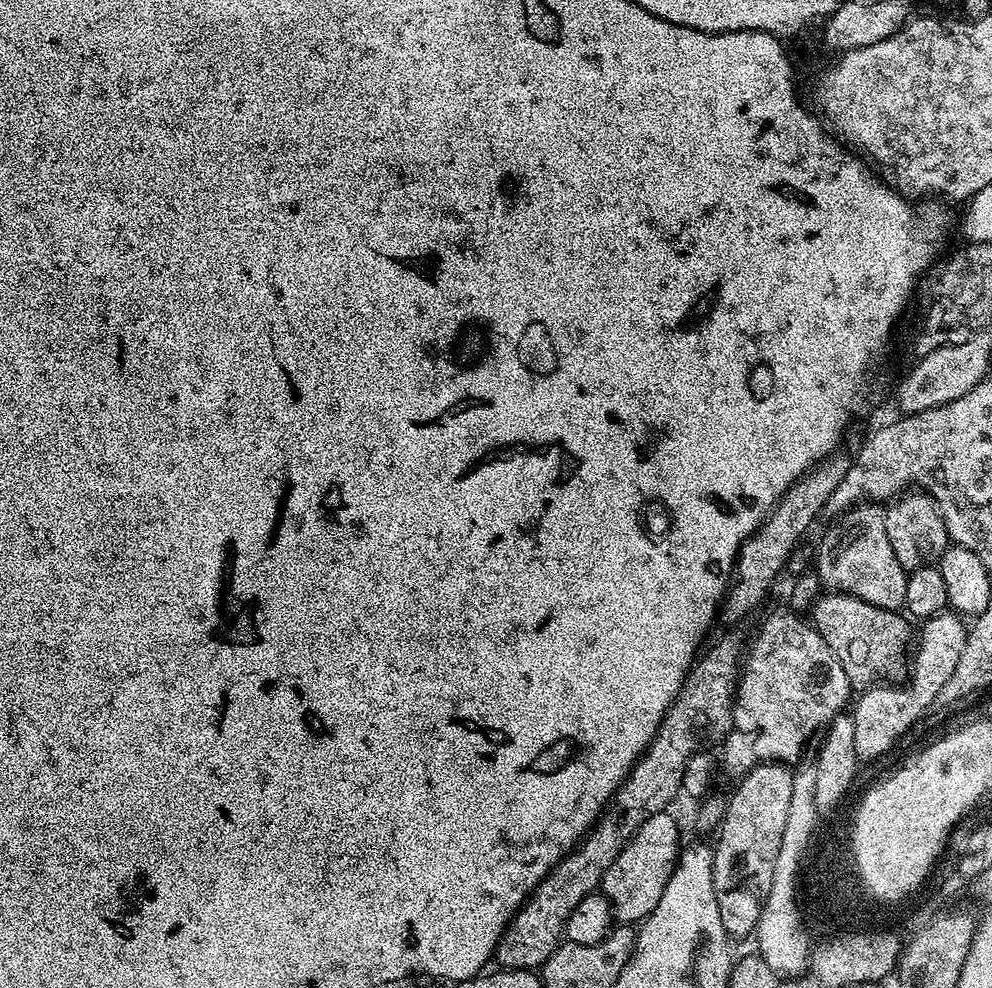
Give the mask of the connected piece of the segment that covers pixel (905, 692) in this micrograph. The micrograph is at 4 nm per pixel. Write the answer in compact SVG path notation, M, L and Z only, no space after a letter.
M945 610L923 621L919 627L914 655L910 660L910 671L906 676L908 684L893 686L888 682L877 683L873 687L863 689L851 705L854 750L860 762L876 762L881 759L879 756L886 755L888 751L891 753L896 747L898 738L902 738L902 734L906 734L908 729L914 726L914 722L921 720L924 713L932 707L934 698L938 698L938 690L946 686L950 674L954 674L954 666L958 666L962 646L966 646L968 637L965 621L956 612Z

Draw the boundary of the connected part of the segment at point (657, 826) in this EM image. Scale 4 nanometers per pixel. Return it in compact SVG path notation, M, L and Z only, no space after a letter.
M659 812L638 826L632 841L622 850L622 854L618 854L618 858L614 858L614 866L610 866L604 875L602 895L611 905L611 915L621 925L632 926L642 922L654 906L658 906L658 898L662 898L662 890L666 890L666 882L680 859L680 837L682 831L675 824L672 812Z

